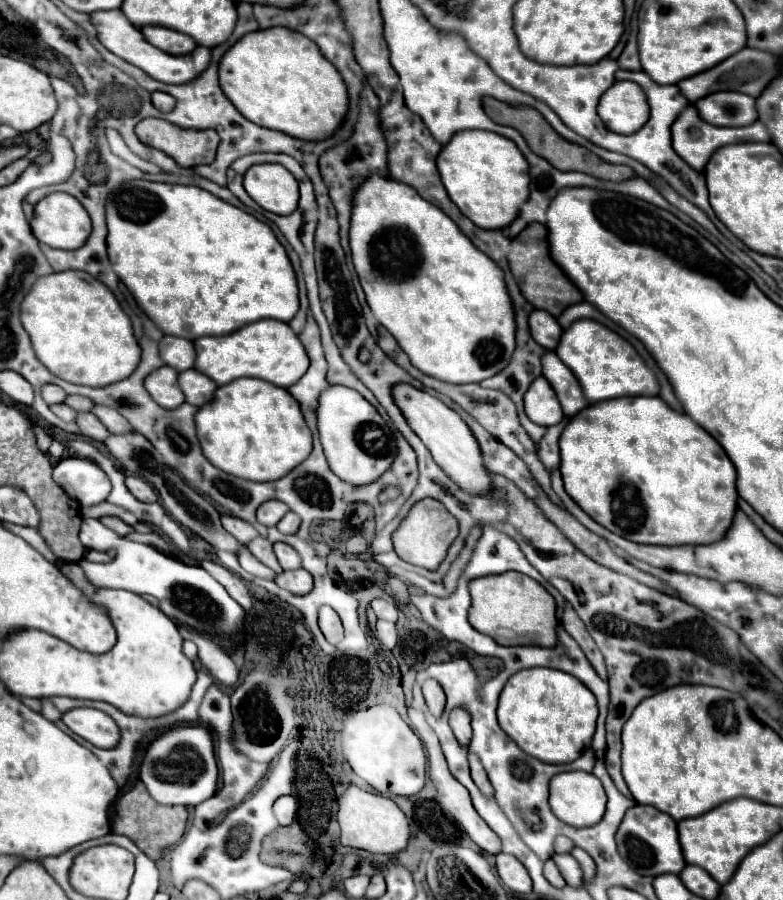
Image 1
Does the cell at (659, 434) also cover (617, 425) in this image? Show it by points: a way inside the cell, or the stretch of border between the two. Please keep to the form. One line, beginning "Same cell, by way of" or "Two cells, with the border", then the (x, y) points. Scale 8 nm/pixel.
Same cell, by way of (639, 427)

